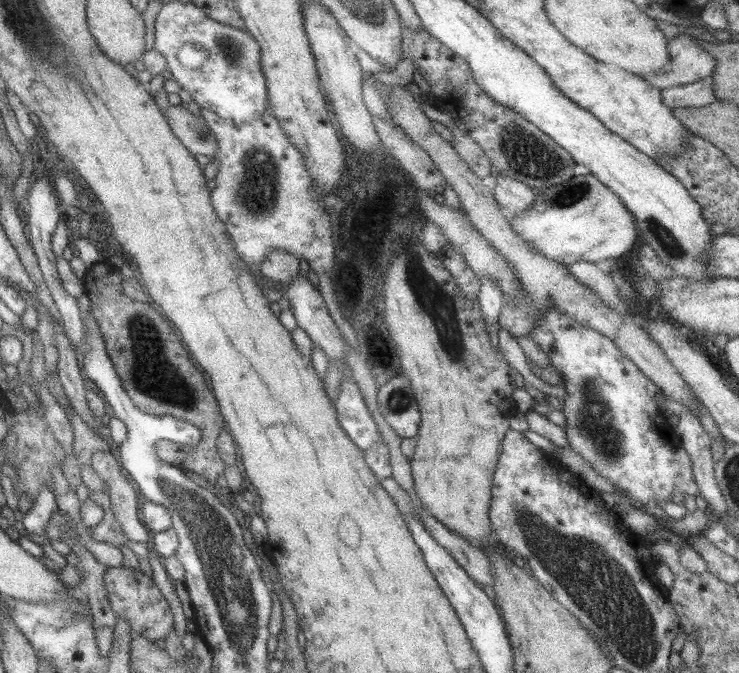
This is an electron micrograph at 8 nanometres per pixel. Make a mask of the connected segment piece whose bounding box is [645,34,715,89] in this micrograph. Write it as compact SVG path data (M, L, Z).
M692 35L674 37L668 43L668 54L671 65L645 78L654 88L665 89L702 80L711 76L715 67L715 58L703 50Z

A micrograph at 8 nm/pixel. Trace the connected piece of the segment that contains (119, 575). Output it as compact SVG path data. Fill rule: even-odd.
M130 566L122 568L106 567L103 581L106 597L110 601L110 608L117 618L123 618L135 634L145 636L152 642L167 638L174 627L174 619L172 619L174 615L172 615L166 598L156 587L152 578L141 570L137 571Z

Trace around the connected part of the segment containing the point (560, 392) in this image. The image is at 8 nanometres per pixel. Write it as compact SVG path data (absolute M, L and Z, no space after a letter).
M501 325L498 332L498 339L500 350L502 350L502 354L507 360L508 365L524 378L526 384L536 388L541 396L550 395L562 400L566 398L566 387L563 384L556 386L549 385L530 370L524 350L520 347L517 339L510 335L508 330L502 328Z

